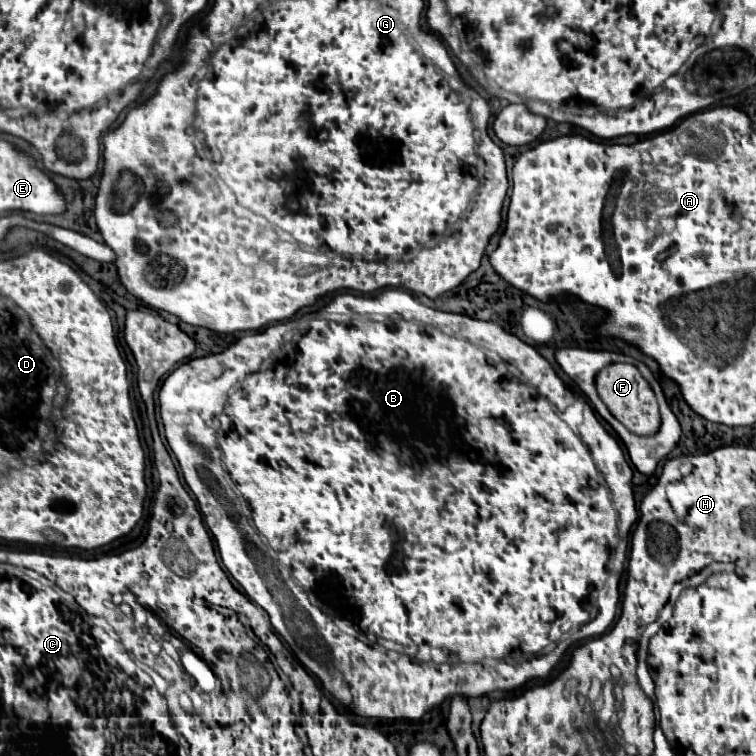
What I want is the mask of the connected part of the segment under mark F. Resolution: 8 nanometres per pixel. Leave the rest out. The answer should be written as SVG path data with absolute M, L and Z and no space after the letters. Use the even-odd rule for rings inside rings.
M626 363L608 365L608 369L604 369L598 375L598 395L602 397L602 401L606 401L614 417L618 417L632 433L648 437L650 433L658 431L660 417L658 417L658 403L654 391L650 389L646 379L640 375L640 371L634 365L626 365Z

